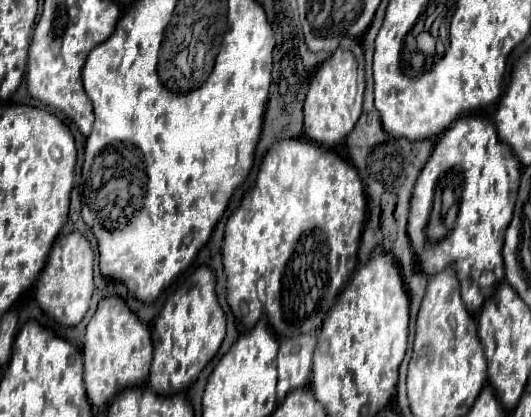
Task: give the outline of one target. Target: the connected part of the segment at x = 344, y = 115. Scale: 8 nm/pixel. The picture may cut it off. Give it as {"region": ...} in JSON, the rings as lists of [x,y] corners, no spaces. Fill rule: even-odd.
{"region":[[[343,39],[337,51],[317,67],[317,71],[311,77],[309,91],[307,91],[305,105],[303,105],[305,133],[311,141],[325,145],[325,147],[335,147],[355,127],[361,115],[363,91],[365,91],[363,67],[365,67],[363,47],[357,39]]]}

